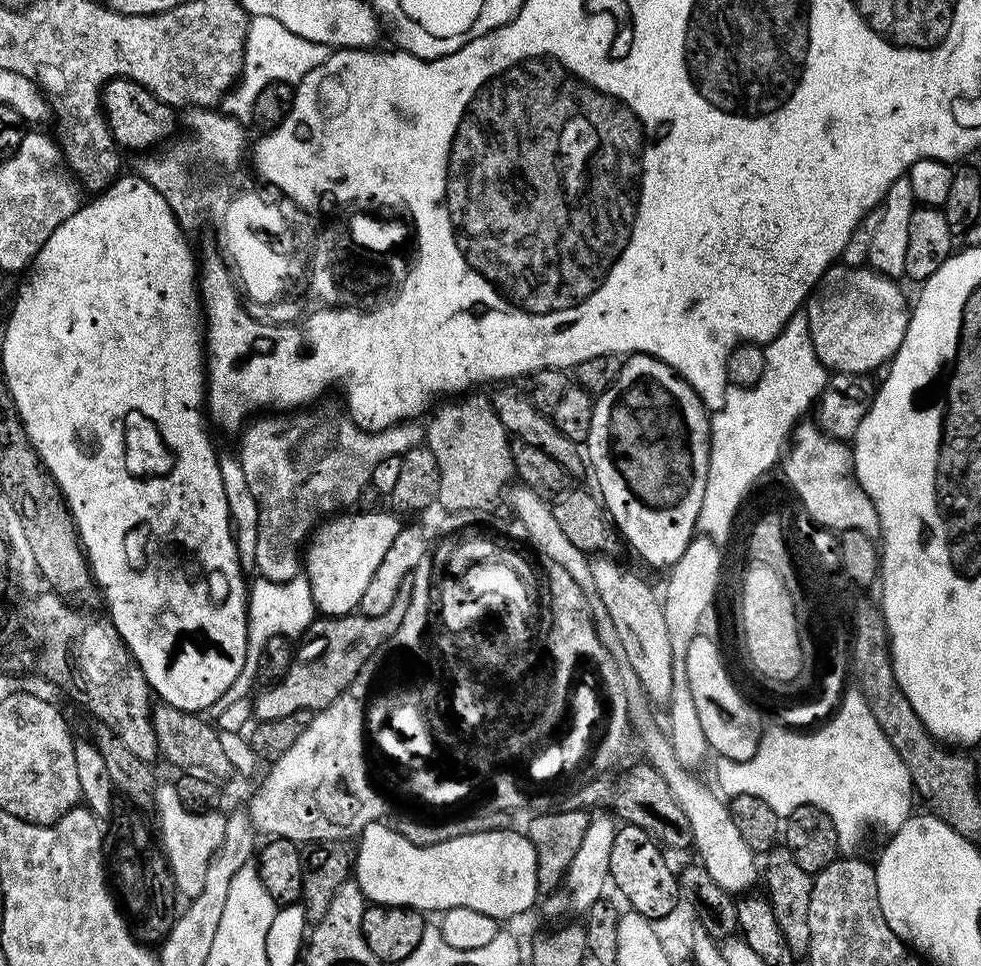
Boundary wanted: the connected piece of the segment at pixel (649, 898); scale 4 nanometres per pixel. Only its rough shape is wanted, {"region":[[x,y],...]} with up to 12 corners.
{"region":[[621,823],[608,879],[627,907],[665,917],[682,895],[665,849]]}

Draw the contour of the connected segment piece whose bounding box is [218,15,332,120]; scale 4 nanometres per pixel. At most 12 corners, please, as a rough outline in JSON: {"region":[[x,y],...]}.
{"region":[[251,17],[240,75],[220,100],[251,119],[270,83],[299,84],[331,51],[275,18]]}

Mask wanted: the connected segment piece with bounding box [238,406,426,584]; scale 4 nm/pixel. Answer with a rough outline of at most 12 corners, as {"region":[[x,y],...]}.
{"region":[[261,415],[238,459],[258,502],[255,571],[301,575],[301,545],[355,505],[420,422]]}

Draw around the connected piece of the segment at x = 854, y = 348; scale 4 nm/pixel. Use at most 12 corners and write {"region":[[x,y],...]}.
{"region":[[829,267],[806,304],[833,373],[883,369],[906,338],[893,277]]}

